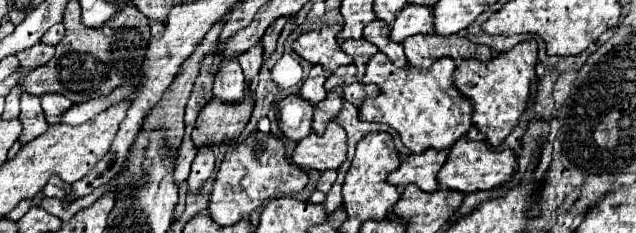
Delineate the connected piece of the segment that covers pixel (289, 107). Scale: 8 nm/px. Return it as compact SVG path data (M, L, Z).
M289 95L277 103L279 107L279 129L291 141L301 141L311 133L313 105L299 95Z

